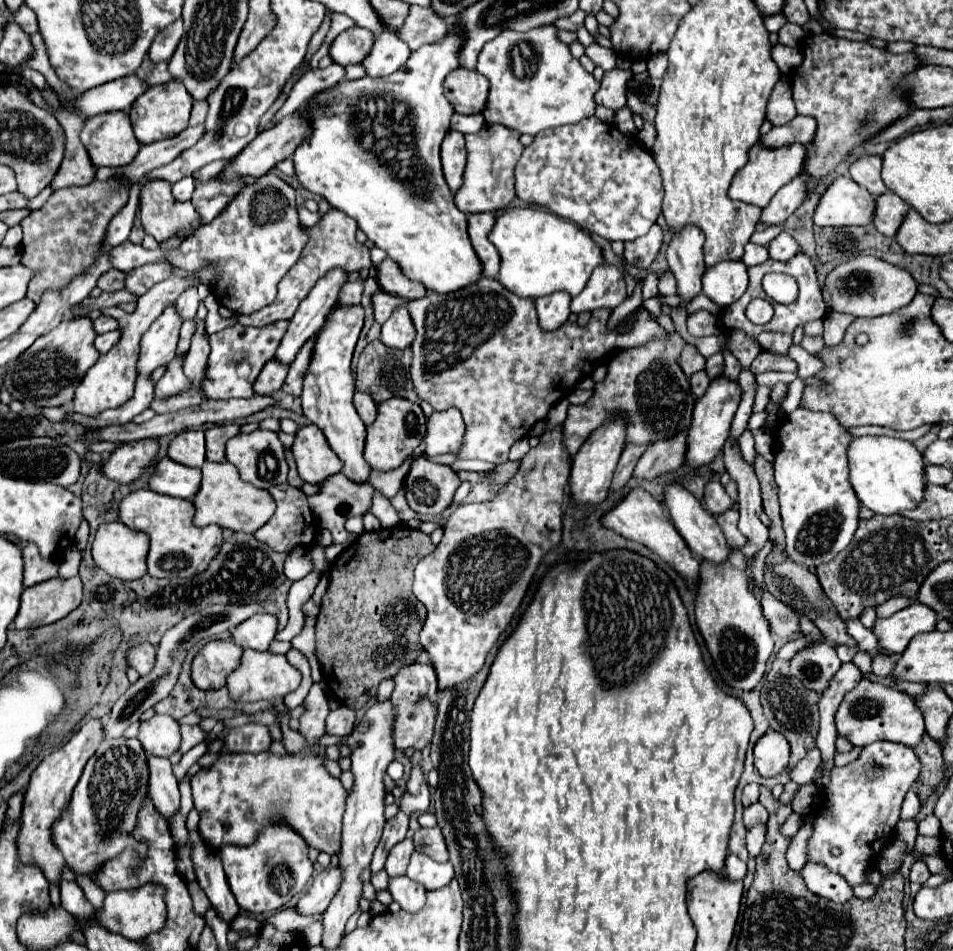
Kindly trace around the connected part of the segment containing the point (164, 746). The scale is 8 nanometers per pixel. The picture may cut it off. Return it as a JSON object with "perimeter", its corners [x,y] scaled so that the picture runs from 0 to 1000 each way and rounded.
{"perimeter":[[[163,751],[158,757],[150,757],[144,776],[156,795],[177,797],[190,784],[190,770],[186,757],[169,751]]]}

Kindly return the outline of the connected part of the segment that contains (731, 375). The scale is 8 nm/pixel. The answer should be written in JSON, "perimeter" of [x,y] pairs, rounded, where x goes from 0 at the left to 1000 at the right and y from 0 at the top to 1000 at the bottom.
{"perimeter":[[[759,366],[759,374],[761,374],[761,395],[765,400],[773,400],[775,397],[775,391],[778,391],[775,379],[763,366]]]}

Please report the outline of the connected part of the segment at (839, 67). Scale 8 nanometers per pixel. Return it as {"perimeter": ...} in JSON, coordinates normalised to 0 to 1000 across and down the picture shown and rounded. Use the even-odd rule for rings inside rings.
{"perimeter":[[[874,36],[847,38],[843,42],[843,67],[832,78],[832,105],[838,120],[853,122],[857,126],[855,160],[847,160],[847,181],[853,185],[851,198],[870,183],[889,160],[897,154],[906,154],[916,141],[933,132],[941,124],[950,122],[954,109],[937,97],[943,80],[966,69],[964,61],[952,57],[931,57],[927,50],[916,50],[910,44],[895,44],[878,40]]]}

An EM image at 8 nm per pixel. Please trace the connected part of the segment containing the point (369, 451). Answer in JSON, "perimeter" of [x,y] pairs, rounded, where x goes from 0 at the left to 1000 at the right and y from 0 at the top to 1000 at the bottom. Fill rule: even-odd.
{"perimeter":[[[408,419],[404,425],[398,425],[396,440],[389,448],[385,448],[385,465],[383,465],[383,484],[391,494],[412,494],[423,488],[423,484],[438,471],[438,467],[446,458],[446,437],[440,425],[429,423],[425,419]]]}

